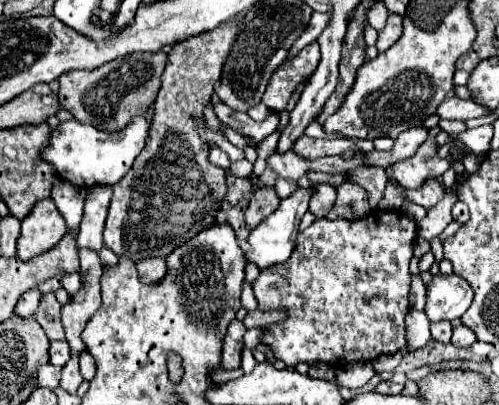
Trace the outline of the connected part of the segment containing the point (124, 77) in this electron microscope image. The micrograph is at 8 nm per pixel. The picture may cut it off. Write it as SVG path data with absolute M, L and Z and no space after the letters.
M135 52L119 60L111 60L95 70L75 70L59 78L59 102L75 120L99 126L101 130L123 130L135 114L143 114L155 102L161 74L165 70L165 52Z

